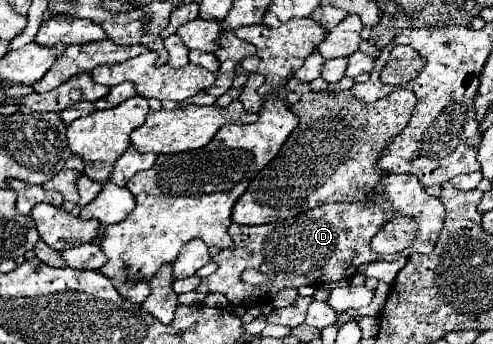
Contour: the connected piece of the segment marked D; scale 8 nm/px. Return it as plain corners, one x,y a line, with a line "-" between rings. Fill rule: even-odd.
384,175
376,185
374,195
366,201
326,203
322,207
306,211
306,215
300,213
298,217
290,217
286,221
274,221
254,227
232,223
230,231
234,243
232,247
212,257
212,261
218,265
218,271
204,277
202,285
206,285
210,293
226,295
232,305
252,307
270,303
274,295
284,287
318,287
320,283
352,277
358,273
360,265
378,259
378,255
370,249
370,239
394,217
412,217
418,225
418,235
414,237
412,245
394,257
434,251
444,223
444,209
440,199
430,197
414,175
-
244,269
258,269
274,277
274,287
246,287
246,283
240,279
240,273

